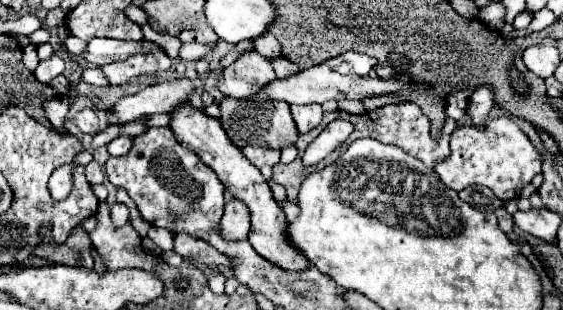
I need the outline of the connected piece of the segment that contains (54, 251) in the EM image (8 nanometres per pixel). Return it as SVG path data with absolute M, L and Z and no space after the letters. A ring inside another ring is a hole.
M74 227L74 231L70 233L70 239L66 239L62 245L58 245L52 237L44 239L46 243L42 243L34 255L42 257L50 263L58 263L58 265L70 265L70 267L86 267L92 269L94 267L94 257L92 257L92 243L90 243L90 235L80 229Z

